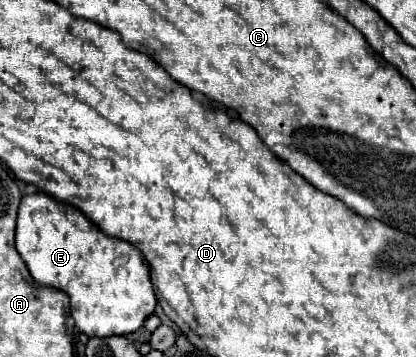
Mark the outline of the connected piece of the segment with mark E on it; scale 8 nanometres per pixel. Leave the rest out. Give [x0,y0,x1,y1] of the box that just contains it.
[16,192,156,338]

